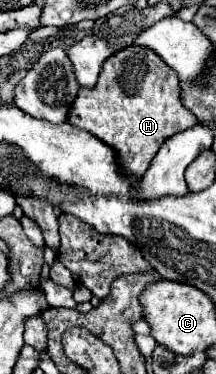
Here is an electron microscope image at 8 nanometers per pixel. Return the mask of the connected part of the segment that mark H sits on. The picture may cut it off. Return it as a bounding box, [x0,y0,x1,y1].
[68,45,198,177]

